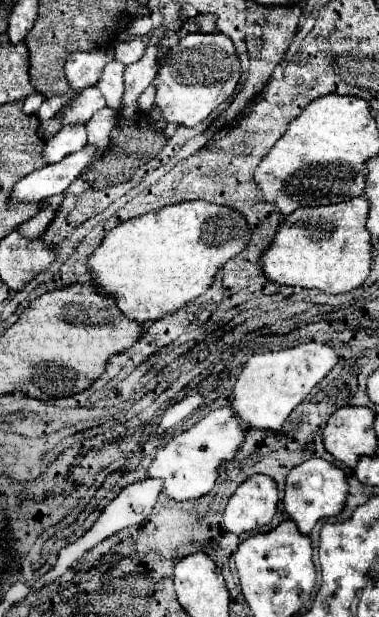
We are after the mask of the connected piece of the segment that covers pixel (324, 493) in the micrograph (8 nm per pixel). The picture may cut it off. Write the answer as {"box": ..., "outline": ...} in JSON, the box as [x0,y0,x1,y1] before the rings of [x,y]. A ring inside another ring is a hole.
{"box":[283,458,349,534],"outline":[[[313,458],[289,472],[283,506],[289,518],[297,524],[297,530],[301,534],[309,534],[319,520],[333,518],[345,508],[347,492],[349,492],[347,474],[333,462],[327,462],[323,458]]]}

